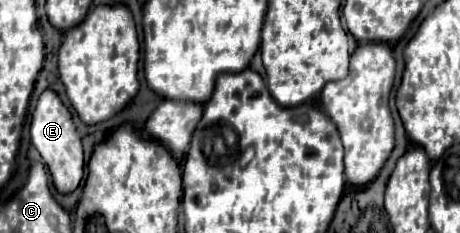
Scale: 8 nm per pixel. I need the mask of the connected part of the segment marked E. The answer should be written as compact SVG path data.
M45 90L39 96L39 102L33 110L33 120L31 120L31 142L41 154L43 162L47 164L53 184L57 192L61 194L71 194L83 180L83 166L85 166L85 154L83 154L83 144L81 136L77 134L77 128L73 124L71 112L63 106L59 96L53 90Z

